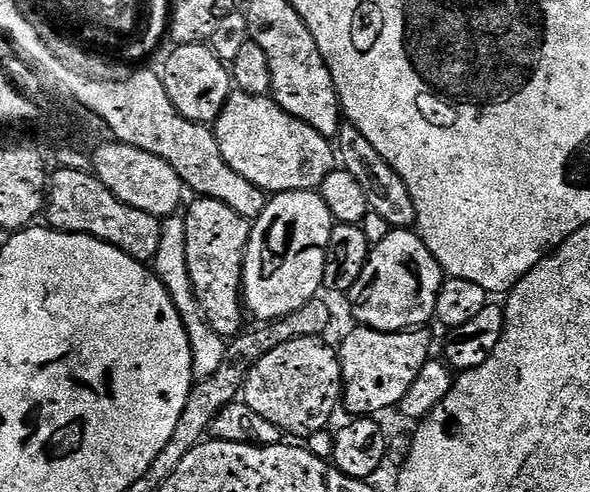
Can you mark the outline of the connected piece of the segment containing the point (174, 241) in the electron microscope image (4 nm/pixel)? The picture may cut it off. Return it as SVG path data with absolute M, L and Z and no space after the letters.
M174 214L161 220L161 237L159 238L159 250L151 261L157 277L163 282L163 286L169 291L169 296L176 306L181 321L185 323L187 338L191 346L191 362L193 363L194 381L206 380L218 375L223 365L227 362L226 337L215 334L211 326L201 315L201 307L191 286L191 278L187 270L187 242L185 241L184 215Z

